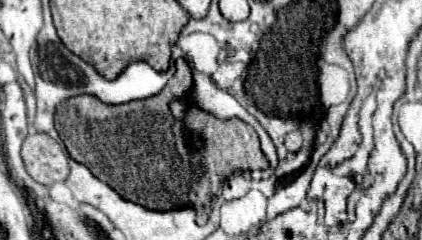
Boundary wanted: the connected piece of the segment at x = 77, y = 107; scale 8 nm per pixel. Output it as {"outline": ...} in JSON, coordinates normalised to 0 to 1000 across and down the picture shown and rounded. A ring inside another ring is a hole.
{"outline":[[[417,246],[417,304],[398,338],[398,354],[346,413],[308,421],[294,438],[251,438],[232,404],[218,396],[185,396],[171,404],[152,429],[137,438],[133,454],[133,538],[161,621],[161,638],[194,688],[204,688],[232,746],[256,763],[265,788],[275,788],[289,821],[332,846],[351,871],[370,879],[398,879],[412,863],[431,854],[455,854],[469,871],[469,929],[493,921],[502,821],[507,821],[507,729],[521,738],[521,704],[573,704],[573,713],[597,713],[597,704],[635,704],[635,671],[616,621],[611,563],[597,529],[588,529],[569,496],[540,496],[521,504],[507,479],[479,463],[479,454],[445,454],[445,479],[436,504],[422,504],[408,488],[398,429],[412,404],[436,404],[455,363],[455,304],[450,279],[436,246]],[[436,521],[469,554],[483,579],[483,604],[450,613],[445,563],[436,554]]]}

